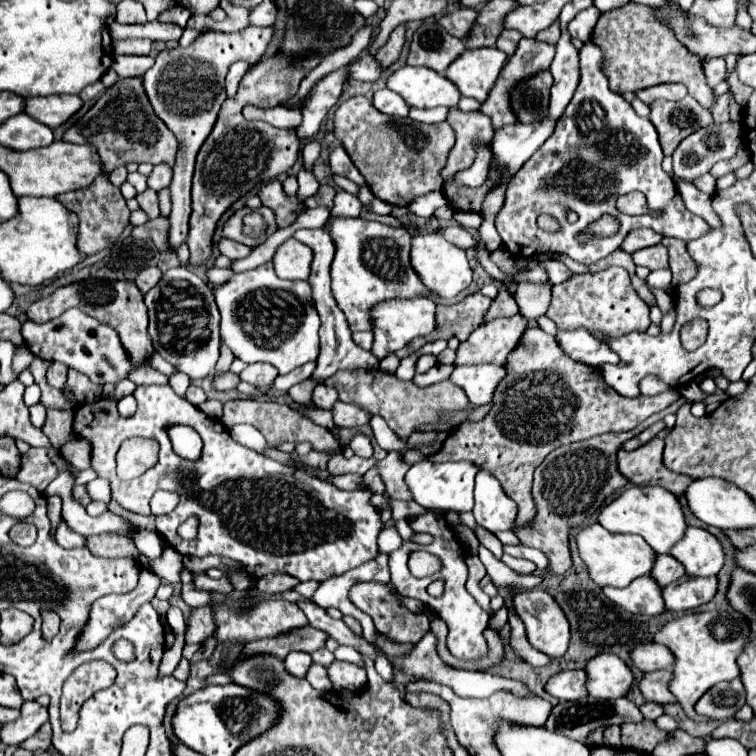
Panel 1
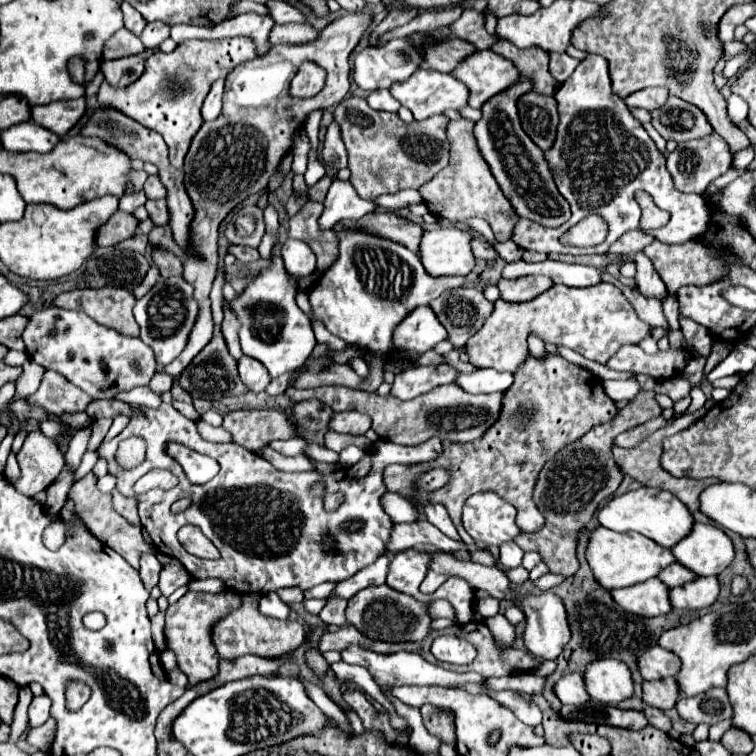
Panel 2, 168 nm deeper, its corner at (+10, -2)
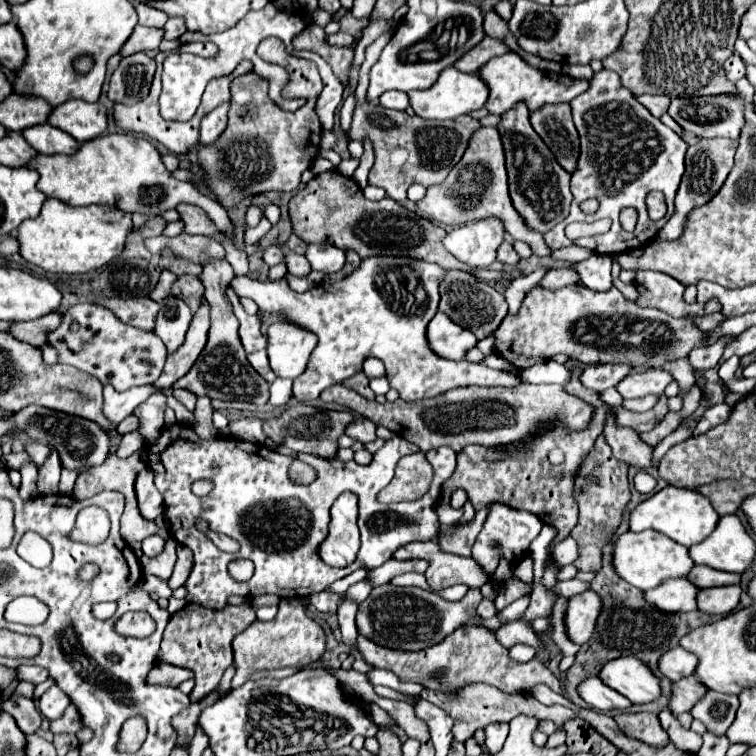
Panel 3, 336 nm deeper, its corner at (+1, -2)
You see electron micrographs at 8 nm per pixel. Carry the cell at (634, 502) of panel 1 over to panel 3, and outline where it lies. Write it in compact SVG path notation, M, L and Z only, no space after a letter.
M667 485L665 489L661 489L647 501L639 503L631 511L631 531L637 533L643 529L653 529L653 531L659 531L659 533L675 539L677 543L681 543L685 547L697 545L703 539L707 539L715 531L717 523L719 523L719 513L713 509L713 505L707 497L703 497L697 491L677 489L673 485Z

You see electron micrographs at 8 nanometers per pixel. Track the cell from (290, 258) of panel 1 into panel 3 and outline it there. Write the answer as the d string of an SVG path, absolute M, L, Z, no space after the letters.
M309 245L305 257L311 263L311 269L321 273L337 273L345 265L345 251L331 245Z

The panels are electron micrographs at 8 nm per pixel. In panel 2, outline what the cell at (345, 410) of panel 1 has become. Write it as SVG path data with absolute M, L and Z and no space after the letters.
M346 411L346 413L334 413L328 427L338 433L352 433L352 435L364 435L370 429L372 419L364 413Z

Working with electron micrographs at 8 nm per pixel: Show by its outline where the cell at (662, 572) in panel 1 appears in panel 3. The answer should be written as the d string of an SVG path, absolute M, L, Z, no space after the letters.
M695 565L691 569L691 575L687 575L697 587L723 587L723 585L739 585L741 575L739 573L727 573L727 571L717 571L705 565Z

